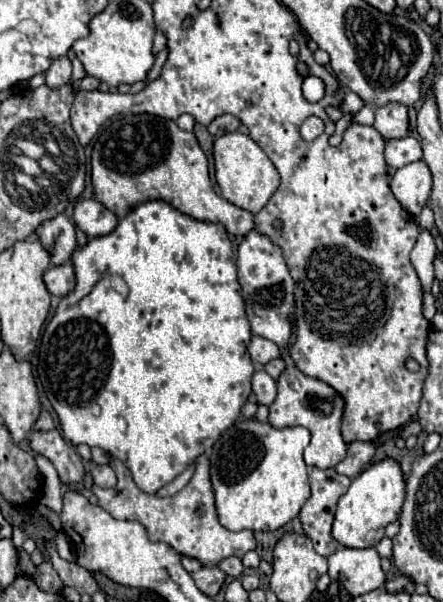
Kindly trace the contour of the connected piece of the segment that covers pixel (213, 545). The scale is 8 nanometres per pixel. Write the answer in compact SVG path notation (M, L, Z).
M207 455L197 457L195 473L193 473L191 481L177 495L165 497L165 499L141 491L135 485L125 463L121 463L119 459L113 459L113 469L117 473L117 485L113 489L93 487L91 491L99 497L99 505L107 513L111 513L115 519L133 519L133 521L143 523L147 533L149 533L149 539L163 541L163 543L171 545L177 553L189 555L189 557L201 561L205 567L219 565L223 559L227 559L231 555L243 557L247 551L255 549L257 543L255 543L253 531L233 533L219 523L217 511L215 511L213 489L211 489L211 481L209 481L209 459L207 459Z

